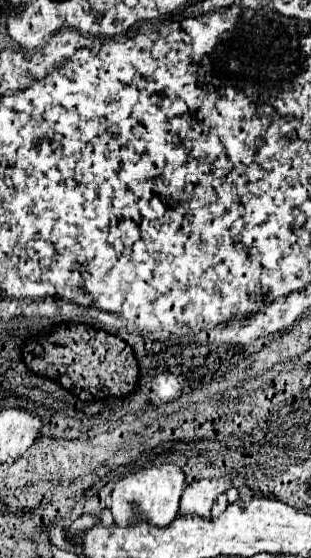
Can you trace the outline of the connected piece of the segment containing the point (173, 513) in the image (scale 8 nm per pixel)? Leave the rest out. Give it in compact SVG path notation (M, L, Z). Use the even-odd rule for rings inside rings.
M175 464L151 466L147 470L121 478L119 482L115 482L115 488L111 492L111 512L115 524L121 528L129 528L143 520L157 528L169 526L177 518L177 508L179 508L183 488L185 488L185 474Z

